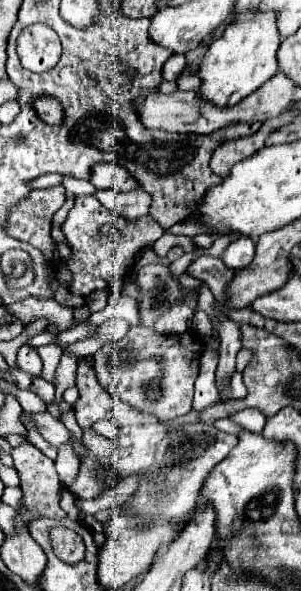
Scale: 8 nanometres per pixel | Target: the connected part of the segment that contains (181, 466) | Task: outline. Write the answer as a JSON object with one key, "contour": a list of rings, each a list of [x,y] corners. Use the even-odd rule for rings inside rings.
{"contour":[[[82,359],[78,365],[76,387],[80,391],[80,399],[76,401],[74,411],[78,425],[84,429],[82,441],[88,447],[88,455],[82,459],[76,483],[70,487],[74,497],[92,499],[102,493],[106,487],[96,479],[94,467],[114,467],[120,479],[132,473],[140,473],[140,489],[128,503],[138,517],[144,521],[150,521],[152,517],[178,519],[194,507],[198,491],[212,467],[222,461],[238,443],[236,435],[222,433],[206,423],[188,423],[166,431],[166,425],[156,421],[154,415],[140,413],[122,401],[114,403],[114,399],[100,387],[92,369],[92,361],[88,359]],[[100,419],[114,419],[120,425],[120,435],[114,441],[106,441],[92,431],[92,423]]]}

